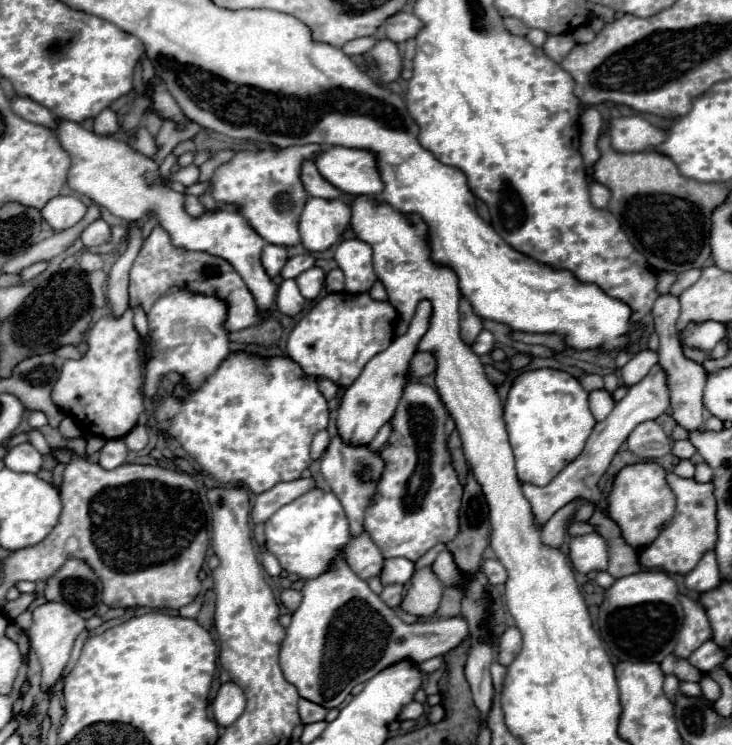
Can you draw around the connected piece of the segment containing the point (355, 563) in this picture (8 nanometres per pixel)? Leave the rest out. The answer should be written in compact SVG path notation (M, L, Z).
M367 532L351 538L351 542L345 546L345 558L351 570L355 570L355 574L363 580L377 576L385 560L381 550L375 546L375 542Z

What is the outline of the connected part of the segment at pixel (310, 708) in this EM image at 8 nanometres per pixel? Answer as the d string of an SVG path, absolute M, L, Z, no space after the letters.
M299 698L299 716L301 716L301 722L303 724L321 722L321 720L325 720L325 714L327 714L327 710L323 706Z

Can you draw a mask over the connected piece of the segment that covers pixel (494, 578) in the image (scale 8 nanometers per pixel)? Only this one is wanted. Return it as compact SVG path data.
M483 560L481 572L487 576L491 584L503 584L507 580L507 572L499 560Z

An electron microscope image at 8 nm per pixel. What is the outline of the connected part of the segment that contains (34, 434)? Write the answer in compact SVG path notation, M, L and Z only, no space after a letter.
M31 430L31 432L29 432L29 442L31 442L31 444L33 444L33 446L43 454L43 456L51 458L51 452L49 452L51 446L47 444L47 440L43 438L43 434L41 434L39 430Z

